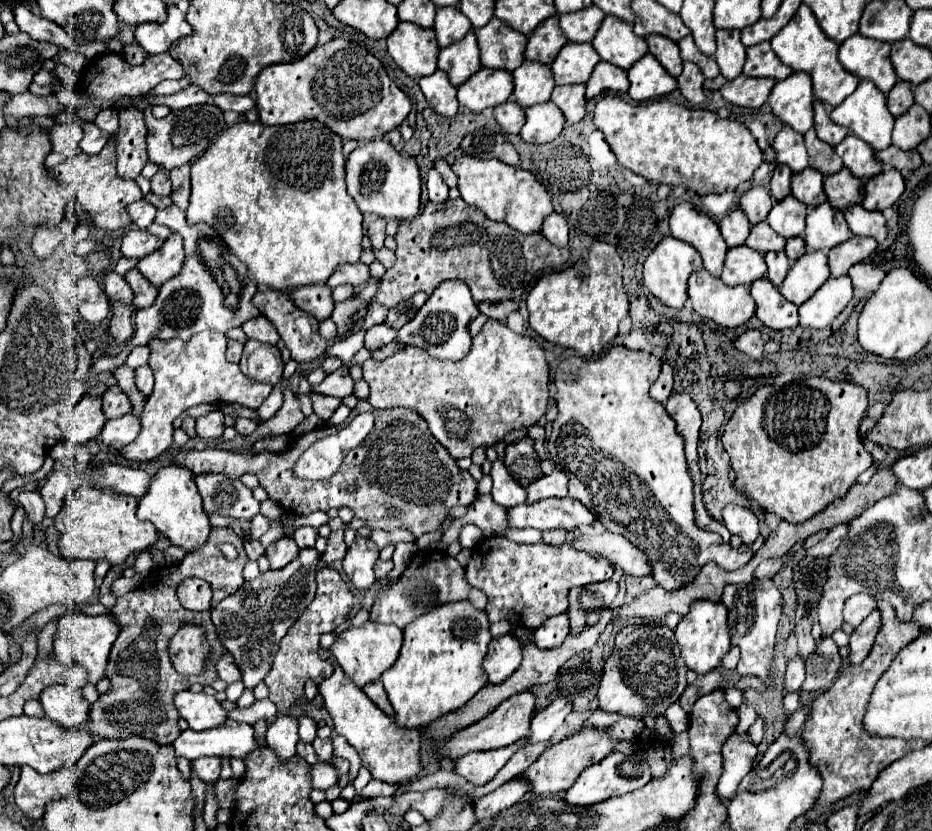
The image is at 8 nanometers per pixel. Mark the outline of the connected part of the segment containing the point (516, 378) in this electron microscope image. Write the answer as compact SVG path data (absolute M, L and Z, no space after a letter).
M488 320L480 334L472 340L470 354L460 362L450 360L436 360L428 356L422 348L406 346L402 352L396 352L392 358L386 360L366 360L364 366L364 380L370 386L368 402L376 410L384 408L414 408L426 422L436 440L450 452L450 456L464 458L472 456L472 452L480 446L490 448L504 440L506 434L520 428L530 428L538 422L540 416L546 414L548 406L548 364L544 360L542 346L528 338L514 334L506 324Z

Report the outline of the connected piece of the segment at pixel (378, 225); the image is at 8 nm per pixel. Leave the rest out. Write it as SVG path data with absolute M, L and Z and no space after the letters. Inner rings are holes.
M378 218L378 220L374 220L368 226L368 238L370 238L370 242L372 242L374 248L382 248L384 246L384 238L386 238L384 228L386 228L386 220L384 218Z

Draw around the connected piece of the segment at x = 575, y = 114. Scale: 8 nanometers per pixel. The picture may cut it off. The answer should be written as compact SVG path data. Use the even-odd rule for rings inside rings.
M570 84L570 86L556 86L552 92L552 102L562 110L568 126L580 122L586 114L584 90L586 90L584 84Z

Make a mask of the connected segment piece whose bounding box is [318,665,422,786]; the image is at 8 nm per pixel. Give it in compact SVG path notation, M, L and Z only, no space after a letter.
M340 665L336 666L334 674L328 680L318 686L318 692L322 694L332 716L334 732L344 736L356 748L362 758L362 766L372 772L372 778L396 786L408 784L410 780L418 778L418 774L422 772L418 730L400 728L390 716L380 712L380 708L376 708L376 704L372 704L372 700L368 700L368 696L364 696L364 692L344 676Z

